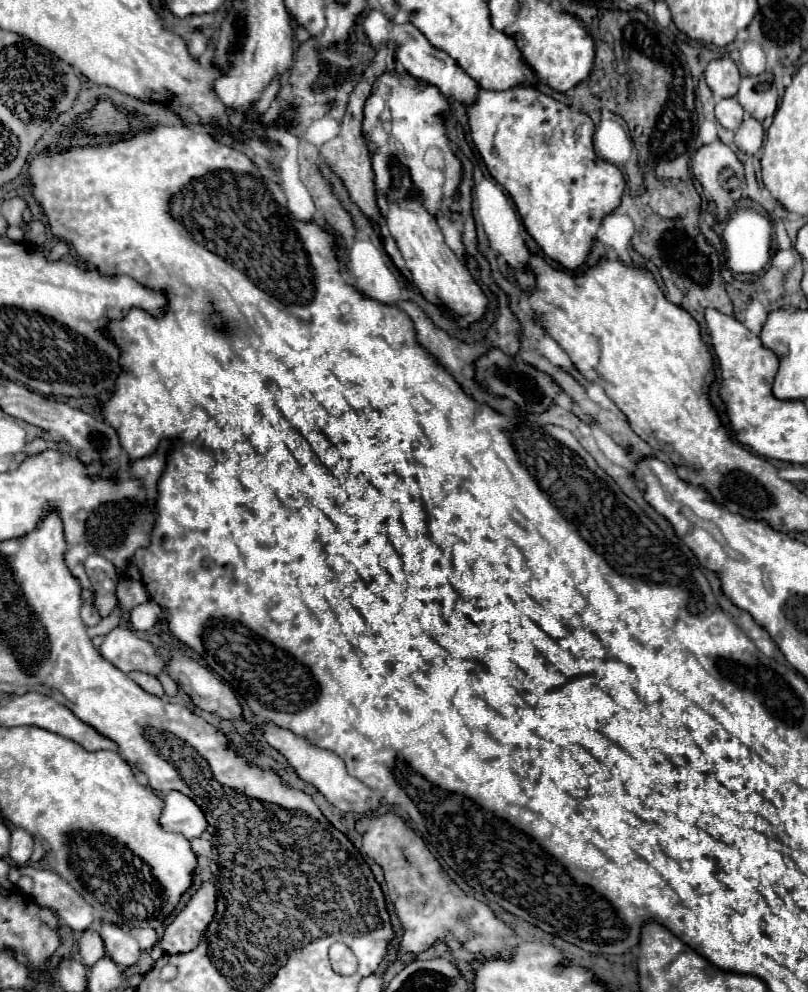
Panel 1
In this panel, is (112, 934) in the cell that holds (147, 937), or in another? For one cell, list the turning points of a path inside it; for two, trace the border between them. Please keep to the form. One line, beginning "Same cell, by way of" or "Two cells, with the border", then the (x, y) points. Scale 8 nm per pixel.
Two cells, with the border (130, 930), (130, 934), (138, 941), (139, 947), (141, 948), (142, 952)

